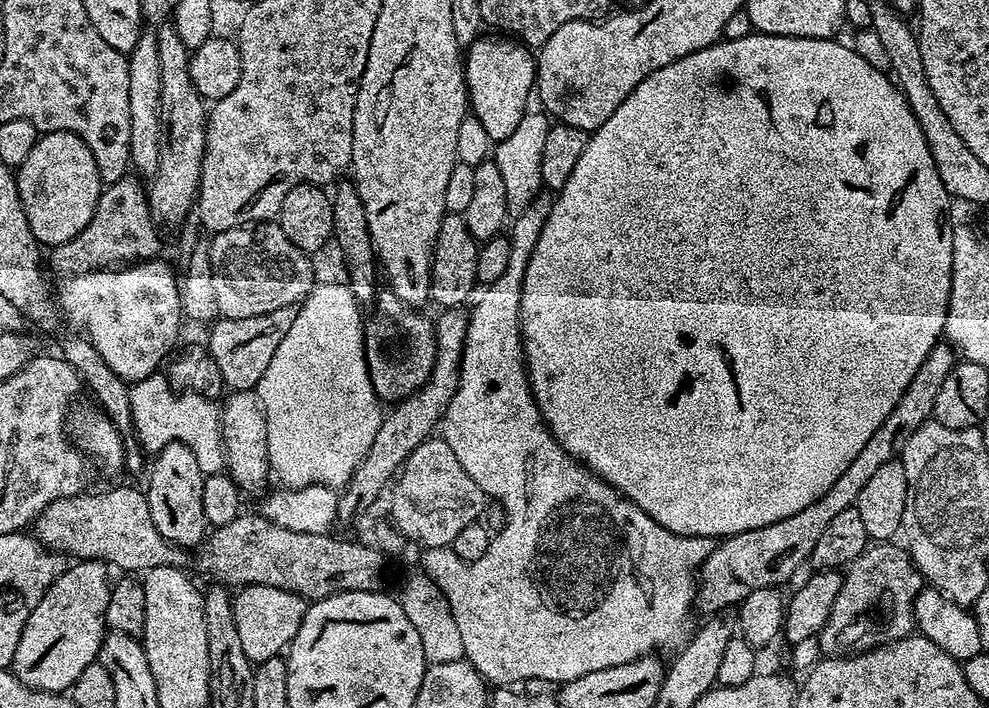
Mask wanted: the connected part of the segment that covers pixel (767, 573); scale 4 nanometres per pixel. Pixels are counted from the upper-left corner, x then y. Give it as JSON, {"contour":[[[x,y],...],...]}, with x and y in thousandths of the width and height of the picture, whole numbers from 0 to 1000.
{"contour":[[[951,483],[936,500],[936,511],[920,534],[920,545],[908,562],[908,573],[900,579],[900,590],[884,607],[880,624],[872,630],[868,647],[851,664],[847,674],[847,681],[831,698],[815,720],[807,720],[807,726],[799,726],[799,732],[791,732],[791,737],[783,737],[774,746],[766,749],[754,749],[750,754],[731,758],[721,773],[720,780],[712,791],[712,798],[706,809],[706,829],[704,845],[706,859],[712,863],[712,867],[727,867],[741,856],[747,855],[752,843],[760,838],[762,831],[784,831],[793,828],[793,823],[808,805],[812,797],[820,787],[823,770],[827,767],[827,760],[835,750],[835,743],[842,736],[843,730],[851,726],[851,720],[862,716],[872,698],[872,686],[891,661],[896,658],[896,653],[907,648],[910,640],[914,637],[916,624],[928,602],[932,602],[936,595],[943,592],[942,581],[944,568],[948,564],[948,551],[952,551],[952,540],[957,528],[969,513],[968,499],[964,487],[958,483]]]}

